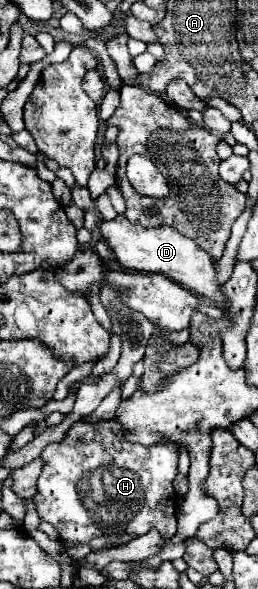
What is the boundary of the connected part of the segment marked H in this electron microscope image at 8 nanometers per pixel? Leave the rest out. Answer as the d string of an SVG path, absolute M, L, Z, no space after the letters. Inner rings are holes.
M98 421L98 423L74 423L62 437L62 441L54 441L54 443L48 443L44 447L44 451L40 453L40 459L44 461L44 469L42 469L42 475L38 479L38 493L34 497L34 503L36 503L36 509L38 509L38 515L42 521L48 521L52 523L62 541L66 543L76 543L76 541L82 541L82 543L88 543L92 549L102 549L102 547L116 547L116 545L122 545L126 543L126 535L144 535L148 533L152 527L158 529L162 533L162 537L170 539L176 535L176 491L174 491L174 477L176 477L176 467L178 467L178 447L172 443L172 441L164 441L164 443L156 443L156 445L138 445L138 443L130 443L124 439L122 435L122 429L118 427L116 421Z

